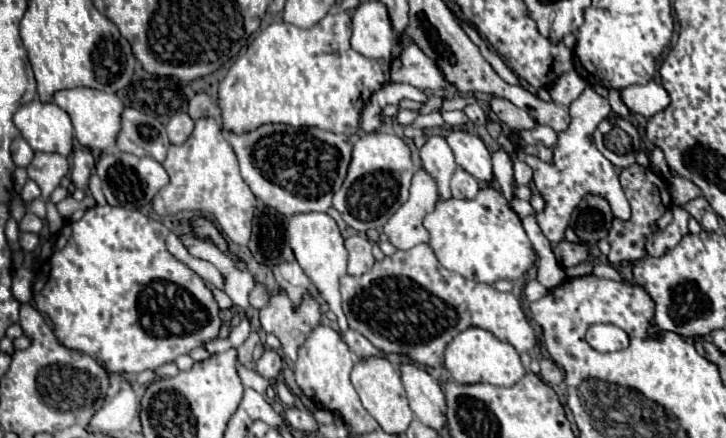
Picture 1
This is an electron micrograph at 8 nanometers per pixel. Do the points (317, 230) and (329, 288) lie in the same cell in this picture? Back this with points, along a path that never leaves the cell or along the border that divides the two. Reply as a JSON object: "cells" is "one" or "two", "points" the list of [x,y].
{"cells":"one","points":[[322,259]]}

